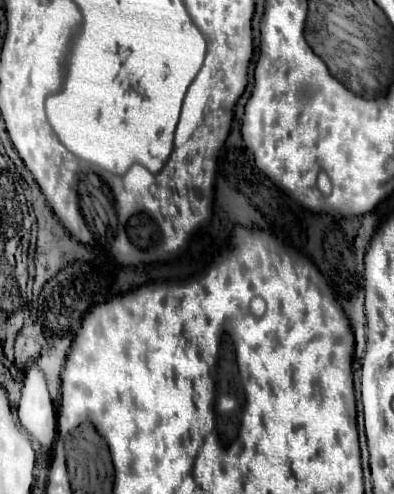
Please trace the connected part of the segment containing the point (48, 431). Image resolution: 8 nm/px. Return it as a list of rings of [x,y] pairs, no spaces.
[[[31,365],[25,373],[25,387],[19,401],[19,421],[43,449],[49,451],[53,447],[57,419],[45,377],[37,365]]]

